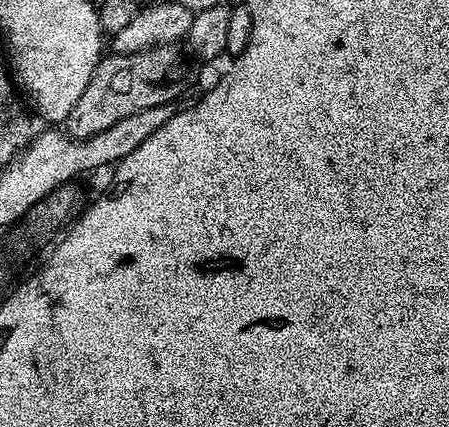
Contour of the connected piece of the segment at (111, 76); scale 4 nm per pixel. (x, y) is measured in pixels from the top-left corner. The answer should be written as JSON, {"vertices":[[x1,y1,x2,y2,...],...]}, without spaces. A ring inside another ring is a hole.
{"vertices":[[177,45,154,46,139,54,115,54,103,57,84,88,84,96,76,100,72,112,64,123,65,133,71,138,91,138,106,128,112,128,124,116,136,116,156,104,177,103,178,97,186,90,186,77,190,70,186,67,187,55,178,51]]}

